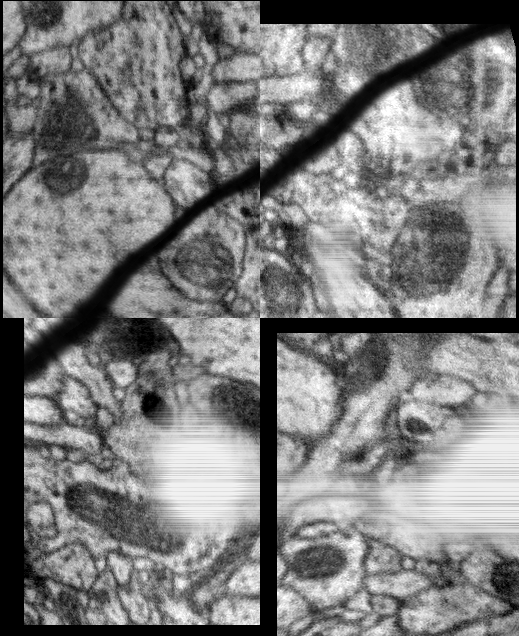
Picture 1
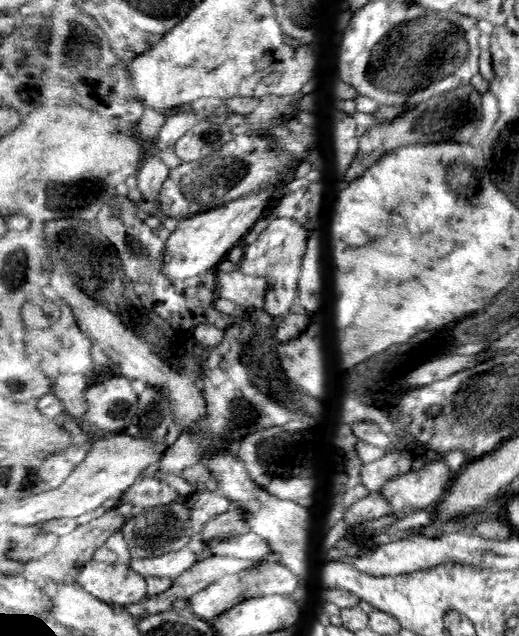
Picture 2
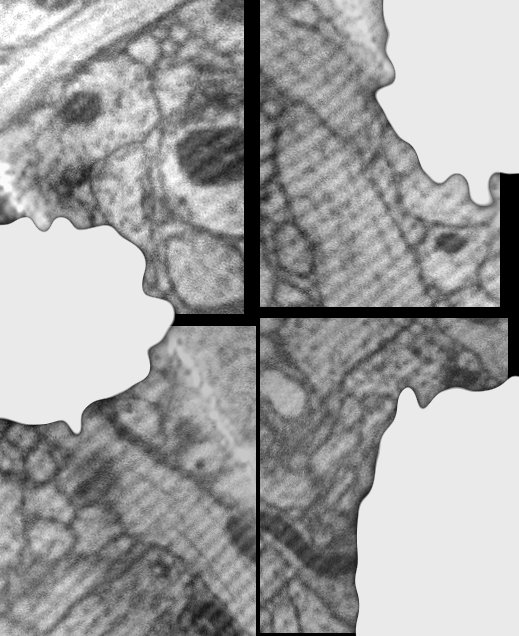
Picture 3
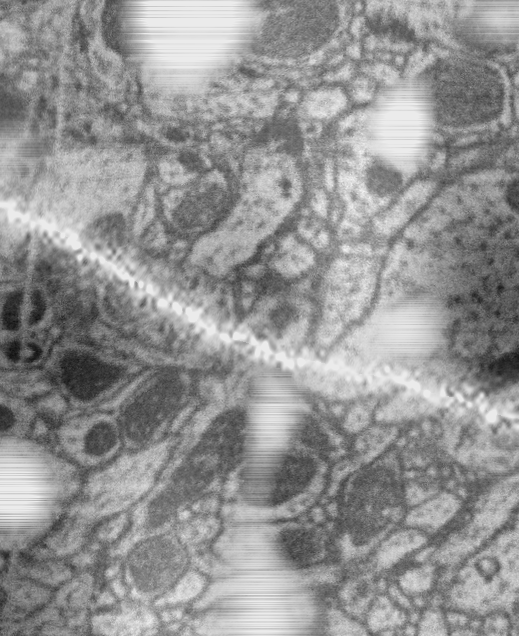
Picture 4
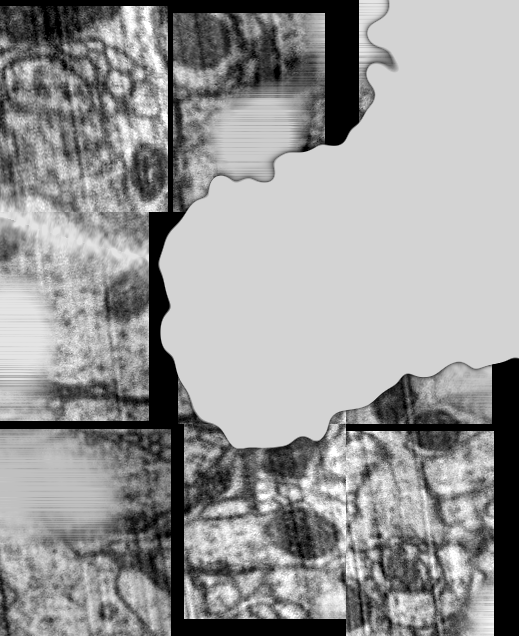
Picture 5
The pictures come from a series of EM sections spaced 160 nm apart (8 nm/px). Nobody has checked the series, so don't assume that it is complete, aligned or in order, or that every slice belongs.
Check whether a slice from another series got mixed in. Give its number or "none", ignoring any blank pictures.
3

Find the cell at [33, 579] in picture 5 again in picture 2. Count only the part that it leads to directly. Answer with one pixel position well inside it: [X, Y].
[415, 605]

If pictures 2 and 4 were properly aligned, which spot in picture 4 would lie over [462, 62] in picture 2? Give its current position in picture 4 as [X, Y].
[498, 102]

